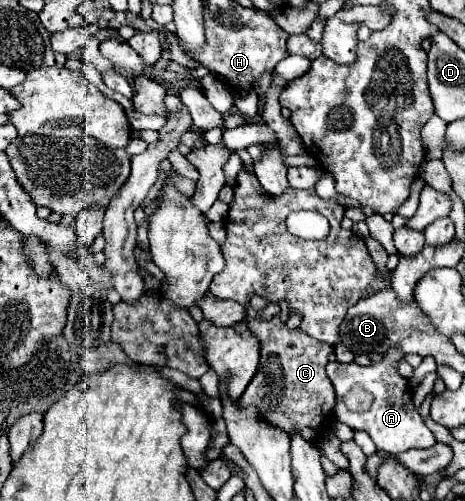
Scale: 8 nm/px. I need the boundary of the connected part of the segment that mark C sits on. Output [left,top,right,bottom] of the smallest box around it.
[240,315,336,439]

